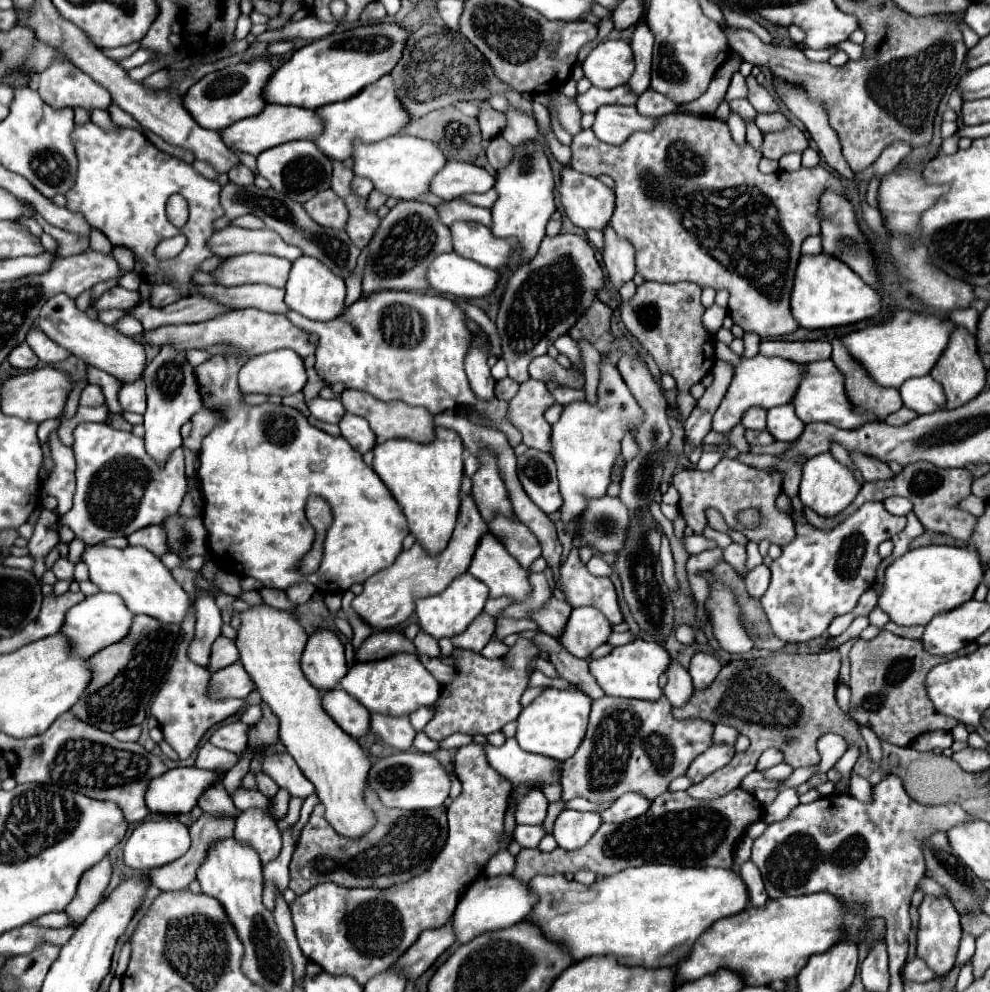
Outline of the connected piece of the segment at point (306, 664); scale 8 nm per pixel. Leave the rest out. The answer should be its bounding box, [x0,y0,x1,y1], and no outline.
[302,629,346,689]

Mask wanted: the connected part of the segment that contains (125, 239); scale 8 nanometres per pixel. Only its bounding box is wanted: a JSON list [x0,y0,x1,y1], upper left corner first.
[66,121,224,283]

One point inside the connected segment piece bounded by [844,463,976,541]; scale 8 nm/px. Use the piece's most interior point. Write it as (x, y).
(934, 492)

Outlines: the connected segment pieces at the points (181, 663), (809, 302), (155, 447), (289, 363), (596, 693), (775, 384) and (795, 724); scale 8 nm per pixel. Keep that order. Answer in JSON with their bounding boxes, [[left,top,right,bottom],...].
[[150,617,246,759],[792,255,882,329],[144,345,202,463],[238,349,306,397],[534,631,604,701],[712,343,802,433],[672,651,868,799]]

